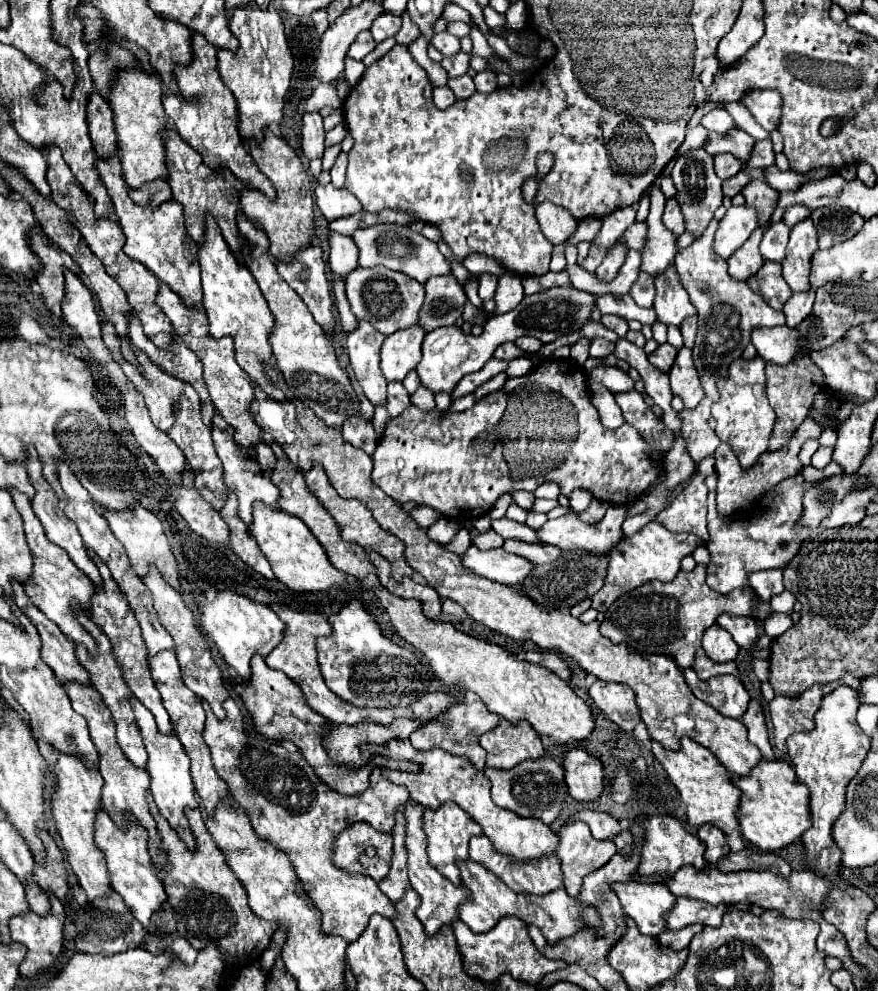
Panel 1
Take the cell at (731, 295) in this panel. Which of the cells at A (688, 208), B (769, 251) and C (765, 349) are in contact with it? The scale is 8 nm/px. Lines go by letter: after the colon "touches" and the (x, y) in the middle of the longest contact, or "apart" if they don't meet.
A: touches (705, 230)
B: apart
C: touches (762, 327)

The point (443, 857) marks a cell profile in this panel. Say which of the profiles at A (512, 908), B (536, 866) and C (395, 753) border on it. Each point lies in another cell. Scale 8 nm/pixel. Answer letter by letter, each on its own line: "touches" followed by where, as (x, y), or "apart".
A: touches (458, 868)
B: touches (468, 843)
C: touches (461, 809)

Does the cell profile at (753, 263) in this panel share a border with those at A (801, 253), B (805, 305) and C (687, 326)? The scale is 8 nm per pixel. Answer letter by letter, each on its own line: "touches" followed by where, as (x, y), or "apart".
A: apart
B: apart
C: apart

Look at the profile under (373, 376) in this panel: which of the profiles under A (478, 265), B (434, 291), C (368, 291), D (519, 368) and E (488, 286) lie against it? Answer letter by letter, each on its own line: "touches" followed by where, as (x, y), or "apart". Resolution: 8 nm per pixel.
A: apart
B: apart
C: touches (372, 326)
D: apart
E: apart

